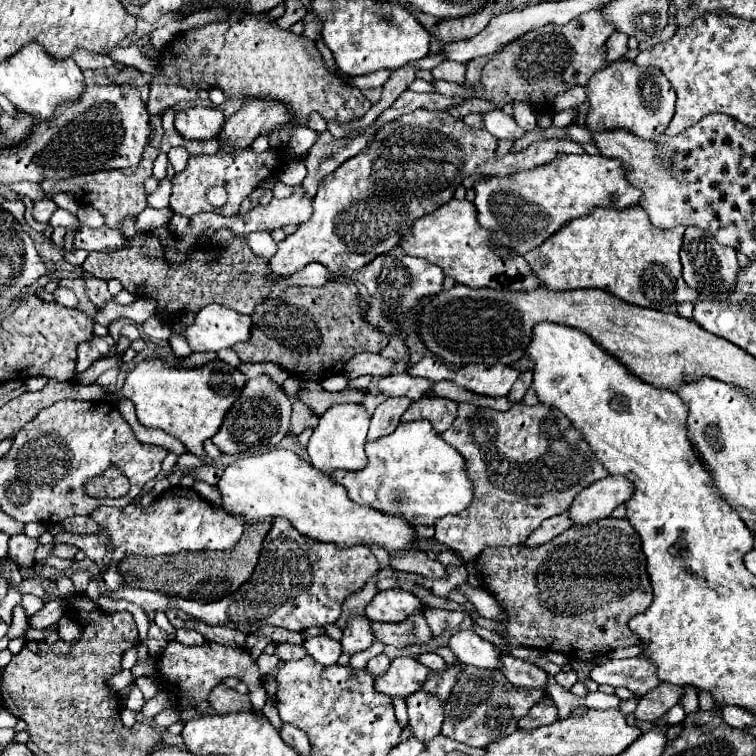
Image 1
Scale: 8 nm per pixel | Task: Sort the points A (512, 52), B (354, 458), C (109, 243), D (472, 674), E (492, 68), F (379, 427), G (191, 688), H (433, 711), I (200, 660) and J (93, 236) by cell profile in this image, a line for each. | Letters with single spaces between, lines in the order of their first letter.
A E
B
C J
D
F
G I
H

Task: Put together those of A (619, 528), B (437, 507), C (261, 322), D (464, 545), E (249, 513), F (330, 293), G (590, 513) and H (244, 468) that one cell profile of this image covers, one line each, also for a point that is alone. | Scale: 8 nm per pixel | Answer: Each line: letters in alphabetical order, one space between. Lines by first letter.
A
B
C F
D
E H
G

